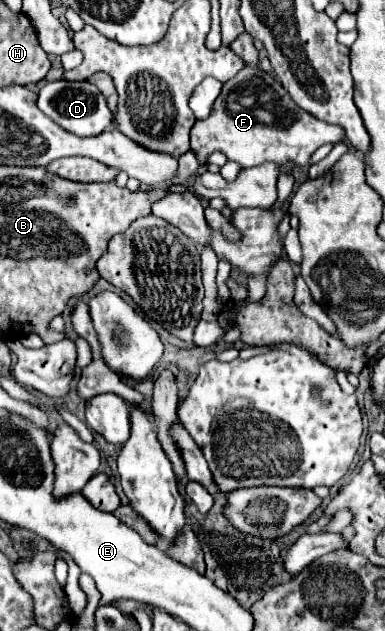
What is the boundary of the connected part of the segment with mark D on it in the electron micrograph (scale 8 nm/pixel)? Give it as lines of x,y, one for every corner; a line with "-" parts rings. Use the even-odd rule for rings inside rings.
66,80
46,82
38,90
36,104
50,120
54,120
58,126
62,126
64,130
68,130
76,136
96,136
96,134
104,132
112,120
112,114
106,106
104,96
98,92
98,88
94,84
88,84
88,82
66,82

